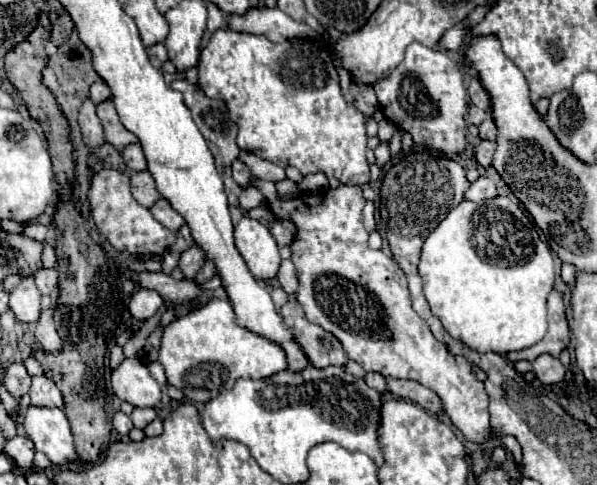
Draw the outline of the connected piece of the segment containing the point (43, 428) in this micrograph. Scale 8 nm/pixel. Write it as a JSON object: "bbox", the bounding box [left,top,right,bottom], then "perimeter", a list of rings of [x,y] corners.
{"bbox":[25,406,77,466],"perimeter":[[[29,406],[25,412],[25,432],[35,448],[43,452],[53,464],[63,466],[77,460],[69,422],[61,408]]]}

